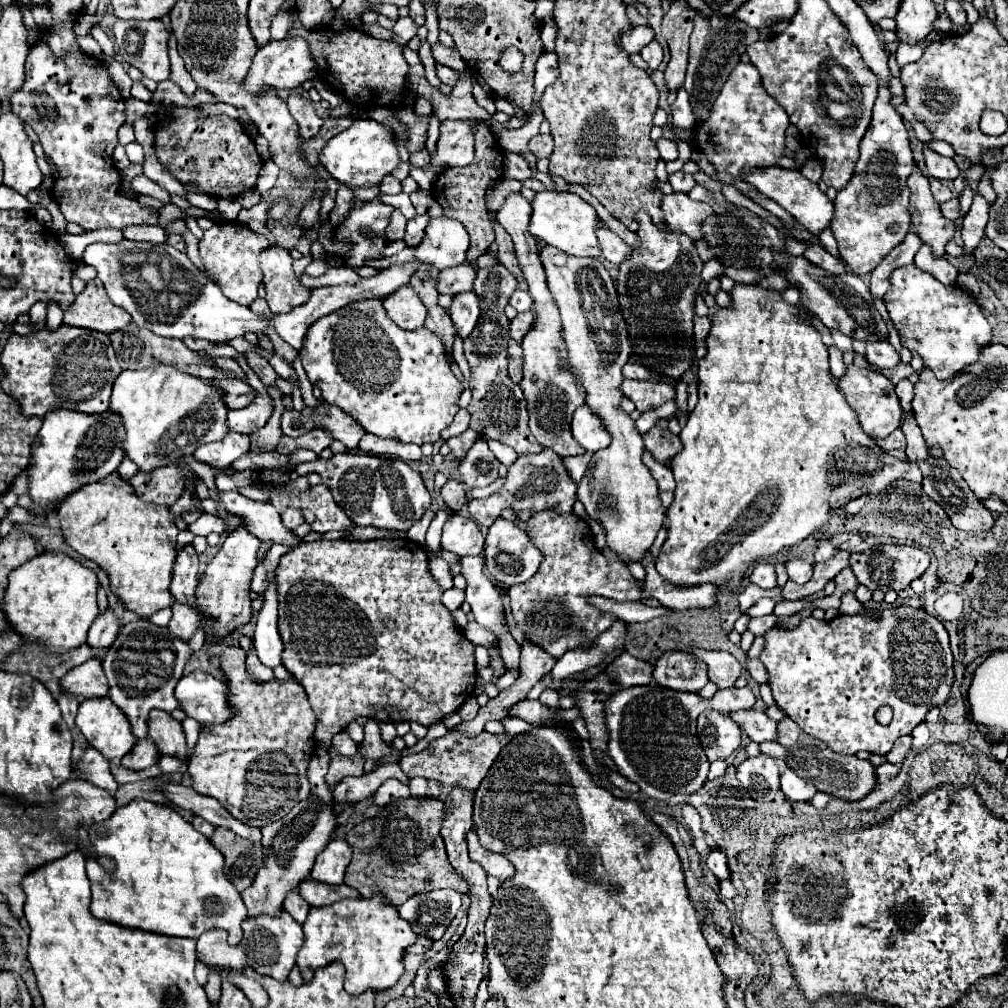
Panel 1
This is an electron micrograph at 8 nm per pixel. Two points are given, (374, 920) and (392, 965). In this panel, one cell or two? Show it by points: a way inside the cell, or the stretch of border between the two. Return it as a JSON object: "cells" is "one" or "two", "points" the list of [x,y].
{"cells":"one","points":[[386,951]]}

